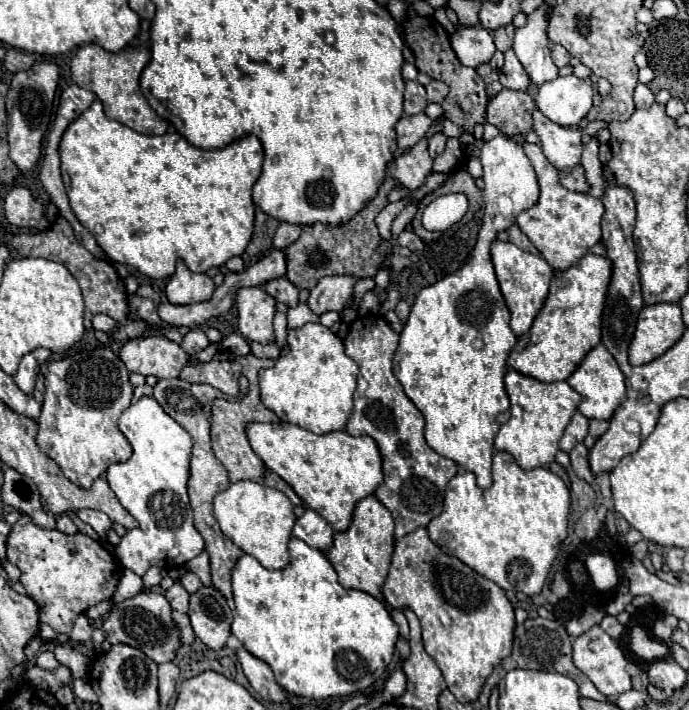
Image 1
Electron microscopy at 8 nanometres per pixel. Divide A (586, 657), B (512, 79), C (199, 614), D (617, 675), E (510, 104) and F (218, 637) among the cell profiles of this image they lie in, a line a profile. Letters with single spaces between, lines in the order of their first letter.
A D
B
C F
E

